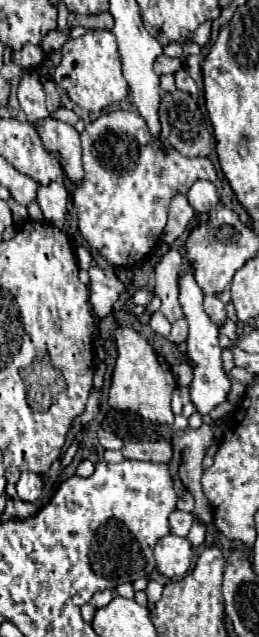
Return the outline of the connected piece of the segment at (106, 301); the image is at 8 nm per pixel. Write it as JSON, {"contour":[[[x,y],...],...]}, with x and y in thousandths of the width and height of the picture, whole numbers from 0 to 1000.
{"contour":[[[367,414],[344,421],[344,433],[344,474],[367,487],[390,480],[436,480],[452,474],[452,465],[483,455],[483,449],[444,433],[413,433]]]}

